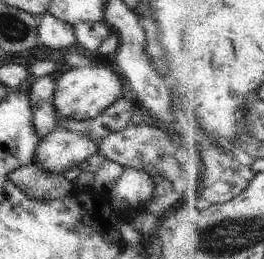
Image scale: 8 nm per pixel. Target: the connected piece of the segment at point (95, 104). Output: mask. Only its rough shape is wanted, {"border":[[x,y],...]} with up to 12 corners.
{"border":[[100,65],[57,77],[58,120],[93,120],[123,94],[121,75]]}

